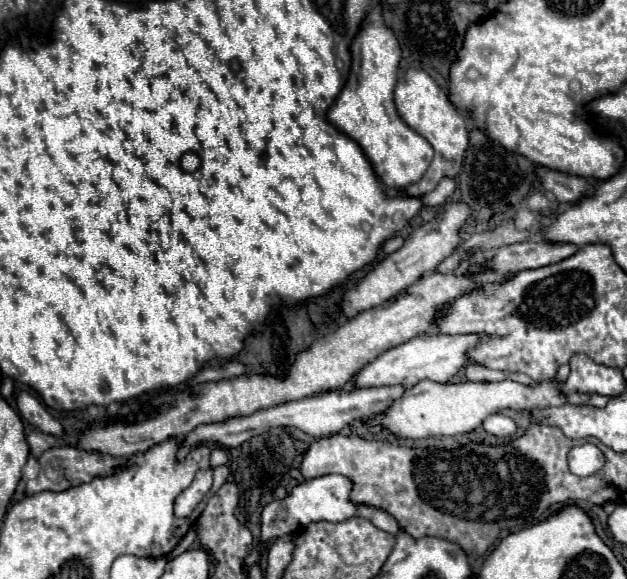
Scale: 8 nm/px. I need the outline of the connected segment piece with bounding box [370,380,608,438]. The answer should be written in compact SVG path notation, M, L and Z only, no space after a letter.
M422 380L420 384L406 390L406 394L396 400L384 414L370 418L374 424L384 424L394 434L402 438L428 438L428 436L454 436L470 432L482 426L484 418L496 414L498 410L528 410L528 408L548 408L560 406L564 402L572 404L592 404L606 406L606 396L586 396L586 394L570 394L568 398L560 392L560 386L554 380L540 382L538 386L524 386L512 380L504 382L462 382L462 384L438 384L432 380Z

